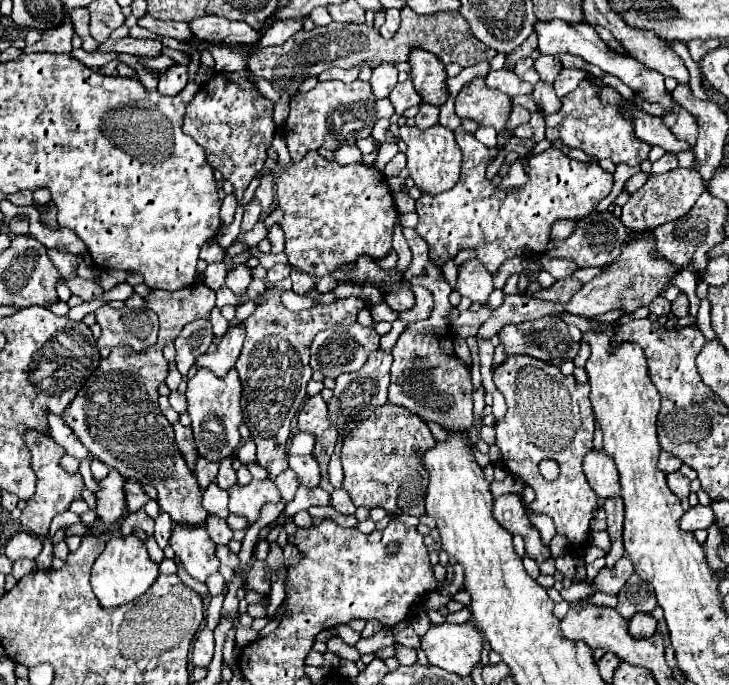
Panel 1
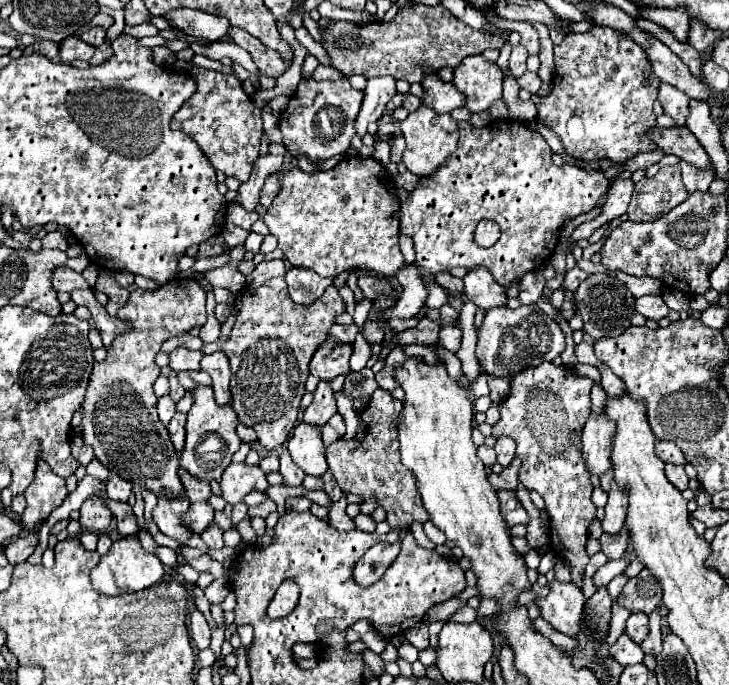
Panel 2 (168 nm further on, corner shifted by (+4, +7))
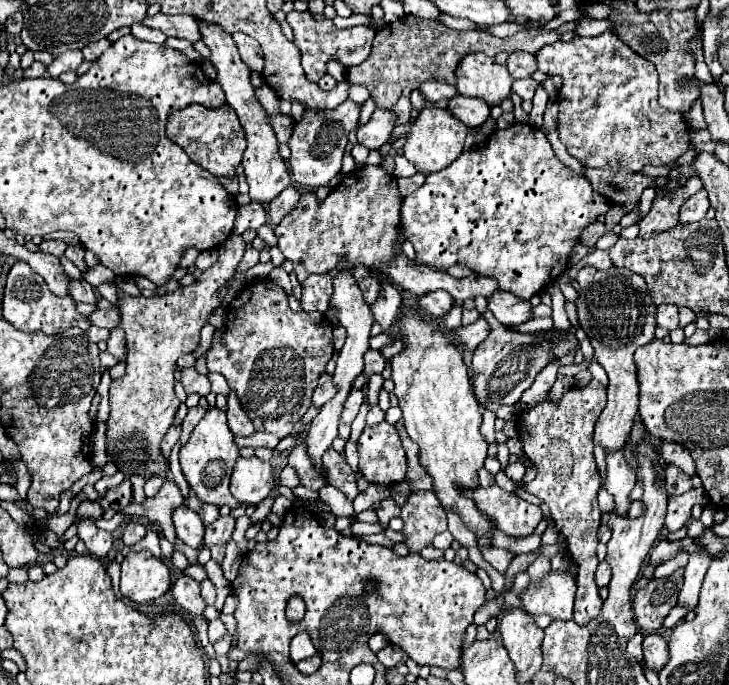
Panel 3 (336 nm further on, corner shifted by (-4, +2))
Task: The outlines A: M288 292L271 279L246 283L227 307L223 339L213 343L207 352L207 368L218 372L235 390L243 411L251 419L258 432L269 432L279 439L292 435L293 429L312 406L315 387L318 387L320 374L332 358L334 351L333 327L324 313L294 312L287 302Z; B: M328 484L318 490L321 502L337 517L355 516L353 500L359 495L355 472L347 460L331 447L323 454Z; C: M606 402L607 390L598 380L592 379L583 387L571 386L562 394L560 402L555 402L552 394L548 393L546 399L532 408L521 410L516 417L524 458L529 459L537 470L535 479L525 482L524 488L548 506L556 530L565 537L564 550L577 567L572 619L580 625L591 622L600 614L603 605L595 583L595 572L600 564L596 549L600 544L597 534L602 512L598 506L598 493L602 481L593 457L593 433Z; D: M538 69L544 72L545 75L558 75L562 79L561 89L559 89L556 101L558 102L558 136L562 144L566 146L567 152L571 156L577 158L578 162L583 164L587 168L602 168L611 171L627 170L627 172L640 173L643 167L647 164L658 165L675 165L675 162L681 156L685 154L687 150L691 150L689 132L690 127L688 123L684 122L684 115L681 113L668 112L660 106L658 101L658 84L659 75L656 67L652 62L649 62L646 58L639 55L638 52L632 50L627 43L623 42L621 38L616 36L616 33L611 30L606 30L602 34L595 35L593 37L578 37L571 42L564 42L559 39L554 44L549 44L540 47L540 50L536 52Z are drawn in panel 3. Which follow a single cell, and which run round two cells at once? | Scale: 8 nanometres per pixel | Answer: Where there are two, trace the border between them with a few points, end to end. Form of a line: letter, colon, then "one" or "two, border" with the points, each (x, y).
A: one
B: two, border (328, 483), (334, 485), (351, 502)
C: one
D: one

